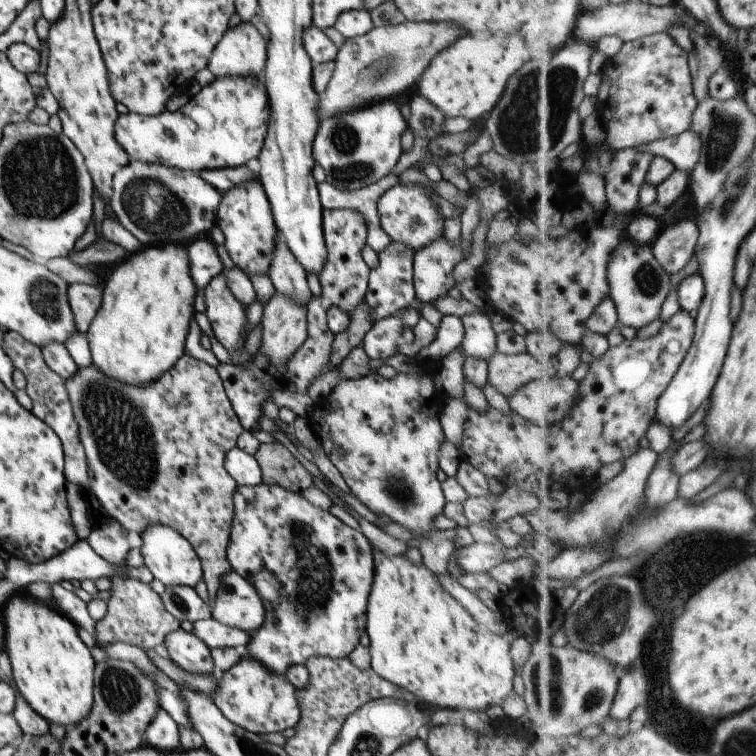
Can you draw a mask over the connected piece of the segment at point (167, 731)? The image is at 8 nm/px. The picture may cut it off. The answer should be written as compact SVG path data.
M160 707L152 722L145 730L145 744L163 751L176 751L181 748L176 721Z

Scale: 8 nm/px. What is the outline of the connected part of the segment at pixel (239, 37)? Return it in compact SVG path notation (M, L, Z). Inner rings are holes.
M254 21L230 27L211 52L208 68L216 77L252 75L261 78L267 61L267 42Z

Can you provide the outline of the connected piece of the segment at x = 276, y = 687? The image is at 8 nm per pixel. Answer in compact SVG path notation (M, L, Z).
M244 655L231 669L219 674L215 693L211 696L220 712L230 722L254 734L274 734L286 728L295 728L301 710L298 692L288 679L268 670L258 659Z

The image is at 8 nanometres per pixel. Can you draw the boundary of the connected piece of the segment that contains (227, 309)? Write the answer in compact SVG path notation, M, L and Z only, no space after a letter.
M222 273L216 275L205 290L205 313L215 338L226 350L243 350L247 338L247 306L231 293Z

